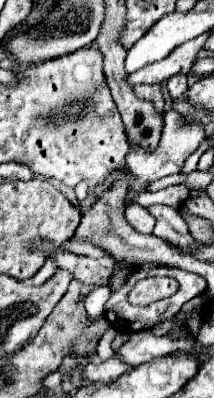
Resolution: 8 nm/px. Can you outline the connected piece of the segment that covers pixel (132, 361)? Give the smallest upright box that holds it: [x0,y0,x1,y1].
[116,331,194,367]

